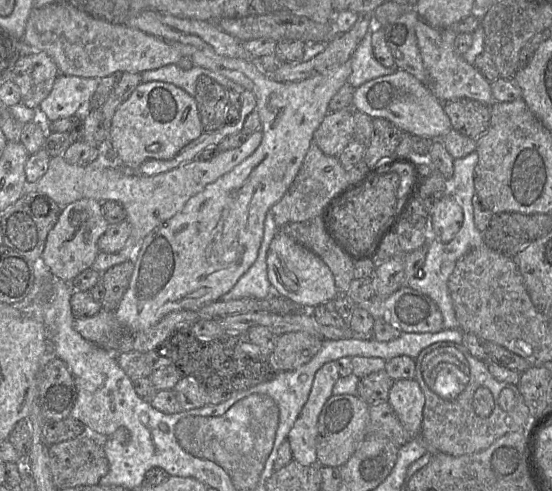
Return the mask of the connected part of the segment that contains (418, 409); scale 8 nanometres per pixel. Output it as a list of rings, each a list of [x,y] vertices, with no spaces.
[[[415,379],[395,380],[387,401],[411,437],[420,437],[425,398],[418,382]]]

